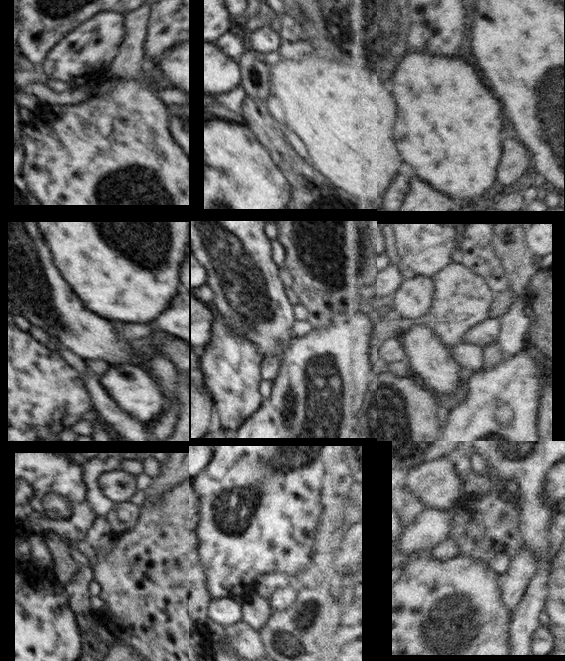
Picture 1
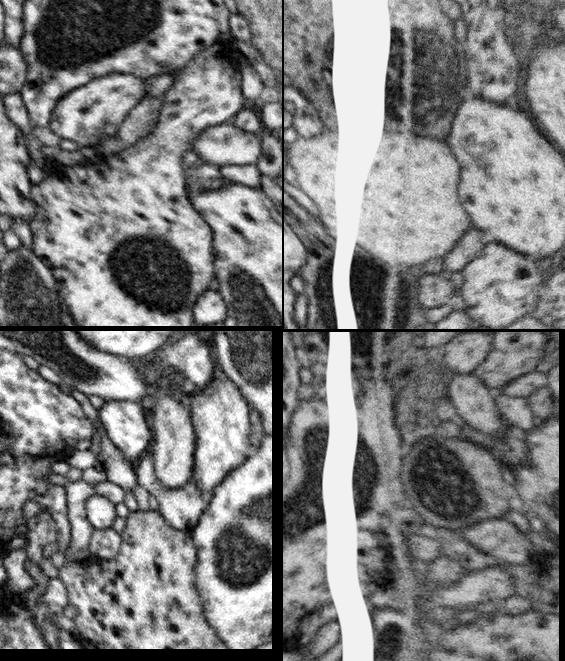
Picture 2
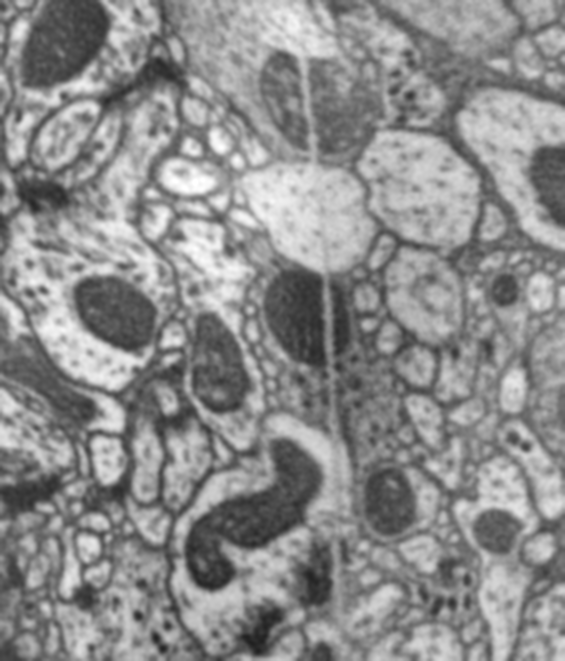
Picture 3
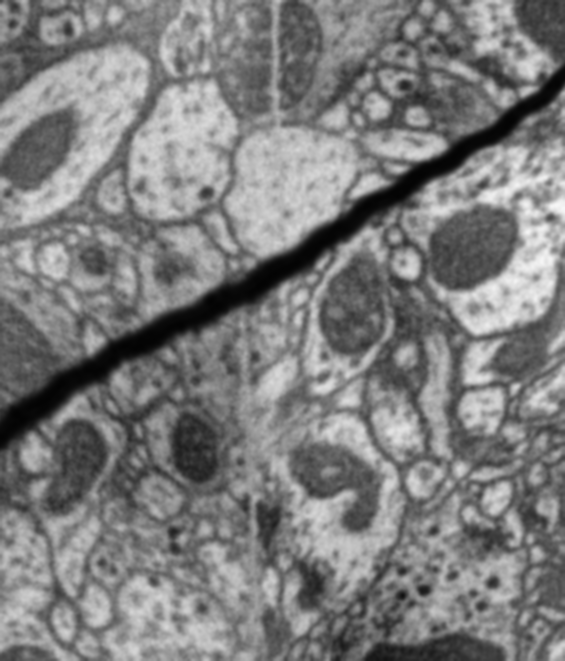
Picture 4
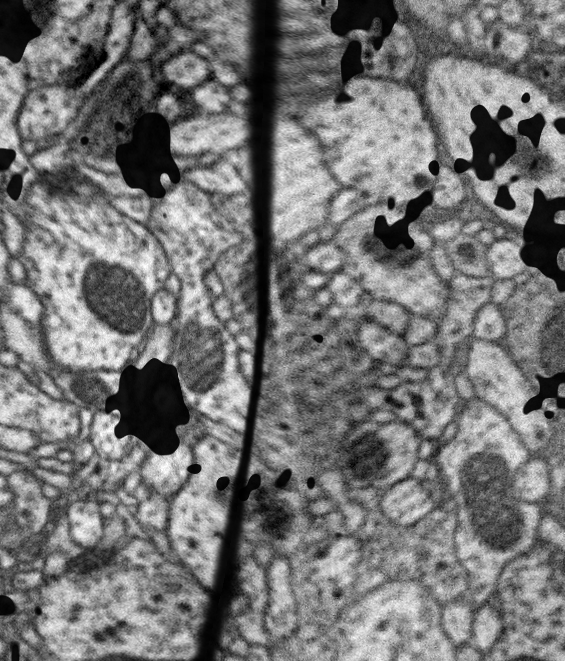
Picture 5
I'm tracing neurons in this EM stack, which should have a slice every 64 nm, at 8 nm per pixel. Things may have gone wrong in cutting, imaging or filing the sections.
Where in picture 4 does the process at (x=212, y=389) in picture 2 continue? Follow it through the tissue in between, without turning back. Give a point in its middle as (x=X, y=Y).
(x=396, y=424)

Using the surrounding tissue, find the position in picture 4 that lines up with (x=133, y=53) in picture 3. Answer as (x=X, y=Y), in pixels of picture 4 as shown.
(x=474, y=34)

